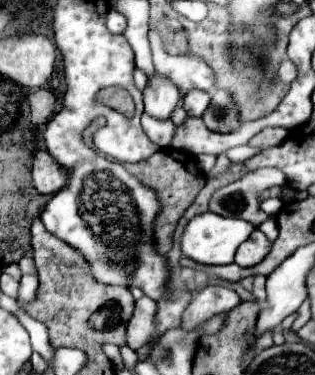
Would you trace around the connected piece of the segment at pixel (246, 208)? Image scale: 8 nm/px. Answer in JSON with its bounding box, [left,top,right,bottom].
[209,169,283,225]

